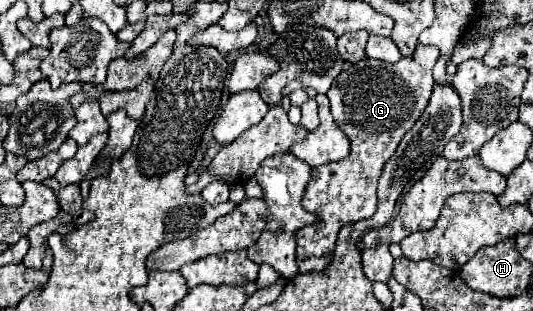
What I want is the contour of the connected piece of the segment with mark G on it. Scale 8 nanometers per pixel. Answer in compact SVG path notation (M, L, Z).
M419 44L415 56L401 58L395 64L365 58L365 60L357 62L355 66L349 66L347 70L343 70L339 74L339 78L335 80L335 86L331 86L329 102L331 102L333 120L343 130L343 134L349 138L351 154L341 162L323 164L311 172L311 180L309 180L305 196L303 196L303 208L313 214L319 214L321 222L317 222L315 226L305 226L297 234L297 264L299 264L301 274L323 272L333 258L335 240L337 240L341 226L371 218L375 214L375 210L377 210L377 180L381 176L383 164L395 154L401 138L413 128L413 124L421 118L423 110L427 108L431 92L433 92L433 84L435 84L431 70L433 70L437 58L439 58L439 50L435 50L435 46L423 46L423 44Z

